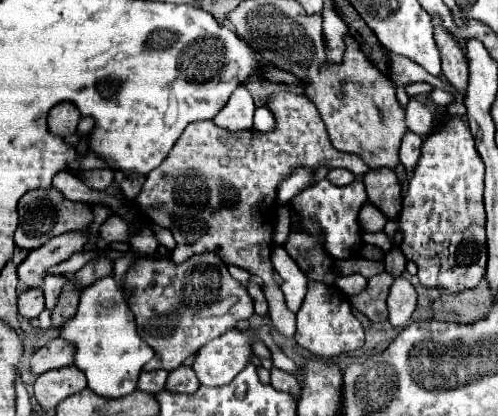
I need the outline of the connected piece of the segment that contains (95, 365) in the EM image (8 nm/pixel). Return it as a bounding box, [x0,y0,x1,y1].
[60,276,154,398]

